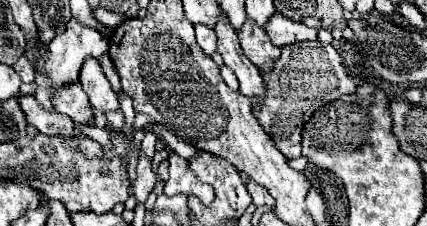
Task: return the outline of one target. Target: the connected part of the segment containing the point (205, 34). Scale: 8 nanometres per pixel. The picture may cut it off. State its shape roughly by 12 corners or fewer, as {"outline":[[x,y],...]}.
{"outline":[[194,25],[198,45],[206,55],[216,51],[216,33],[206,25]]}

